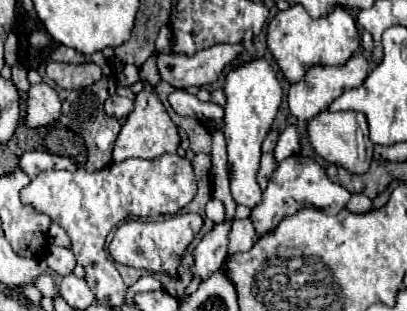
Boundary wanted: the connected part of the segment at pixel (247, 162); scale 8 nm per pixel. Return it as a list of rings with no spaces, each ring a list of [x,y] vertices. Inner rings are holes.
[[[252,60],[244,66],[232,68],[226,76],[226,106],[224,106],[224,136],[228,146],[228,162],[230,162],[230,192],[236,204],[244,204],[254,208],[262,202],[262,190],[256,182],[256,172],[260,168],[262,142],[272,128],[272,120],[282,102],[282,88],[276,80],[272,66],[264,60]]]

